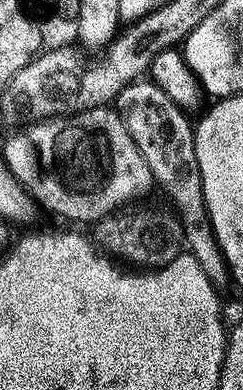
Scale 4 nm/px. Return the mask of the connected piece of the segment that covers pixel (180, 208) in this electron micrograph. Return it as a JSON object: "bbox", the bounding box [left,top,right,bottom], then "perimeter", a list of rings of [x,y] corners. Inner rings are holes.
{"bbox":[115,78,226,282],"perimeter":[[[142,78],[133,81],[119,93],[115,110],[121,115],[123,126],[127,126],[127,134],[131,134],[135,146],[139,146],[139,154],[143,154],[156,187],[161,187],[173,199],[172,207],[183,225],[183,240],[188,251],[197,259],[199,266],[203,266],[209,280],[220,282],[221,279],[226,279],[225,260],[221,257],[213,229],[207,221],[201,175],[195,158],[195,128],[191,120],[189,124],[185,117],[186,109],[172,101],[151,79]]]}

